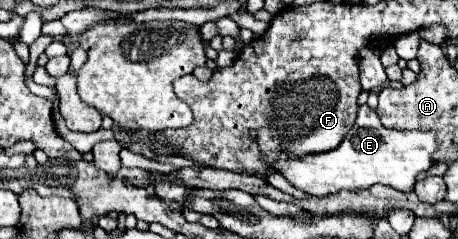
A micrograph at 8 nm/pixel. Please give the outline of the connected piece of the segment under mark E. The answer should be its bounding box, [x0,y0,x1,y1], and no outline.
[275,104,437,196]

